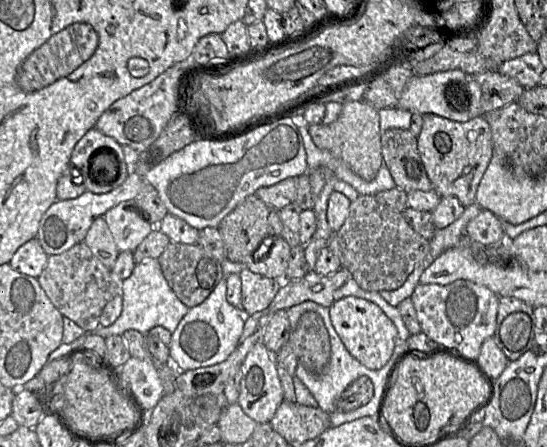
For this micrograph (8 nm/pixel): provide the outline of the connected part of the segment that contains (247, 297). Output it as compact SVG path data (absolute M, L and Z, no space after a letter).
M245 267L239 274L242 284L242 301L241 308L245 312L245 321L246 316L253 315L257 312L260 312L267 308L270 303L275 298L278 293L281 285L281 279L271 279L259 274L251 272L247 267Z

